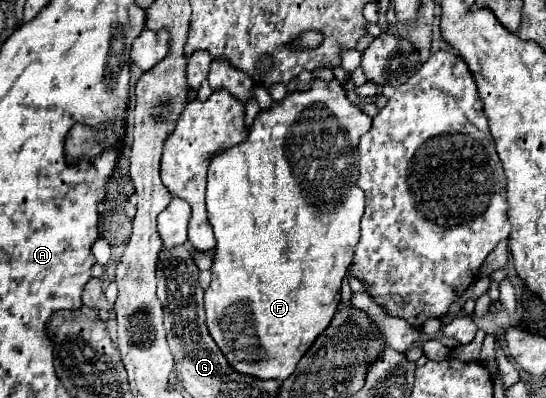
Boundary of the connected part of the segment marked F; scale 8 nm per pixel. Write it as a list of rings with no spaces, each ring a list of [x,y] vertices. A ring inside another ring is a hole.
[[[334,77],[332,81],[320,81],[314,79],[312,87],[306,91],[292,91],[286,93],[286,97],[282,101],[272,101],[270,109],[262,109],[254,123],[248,127],[248,137],[234,147],[228,147],[220,153],[216,153],[210,161],[208,167],[208,189],[206,189],[206,209],[208,209],[208,219],[214,227],[214,235],[216,235],[216,247],[214,247],[214,263],[212,263],[212,281],[210,287],[204,291],[204,303],[206,303],[206,323],[208,323],[208,331],[212,335],[212,339],[216,341],[216,345],[222,349],[224,357],[228,359],[228,363],[232,365],[232,369],[244,373],[244,375],[252,375],[258,379],[278,379],[284,381],[296,367],[296,363],[300,361],[300,357],[310,349],[310,345],[314,343],[314,339],[328,327],[328,323],[332,321],[332,315],[336,313],[336,307],[340,303],[340,285],[344,279],[344,273],[348,269],[348,265],[352,263],[354,257],[354,247],[360,239],[360,217],[364,213],[364,193],[356,187],[356,161],[358,161],[358,139],[370,129],[372,117],[366,115],[358,105],[354,105],[348,99],[348,93],[344,89],[344,85]],[[306,173],[330,173],[330,203],[328,201],[320,201],[314,193],[310,193],[304,187],[306,181]]]

